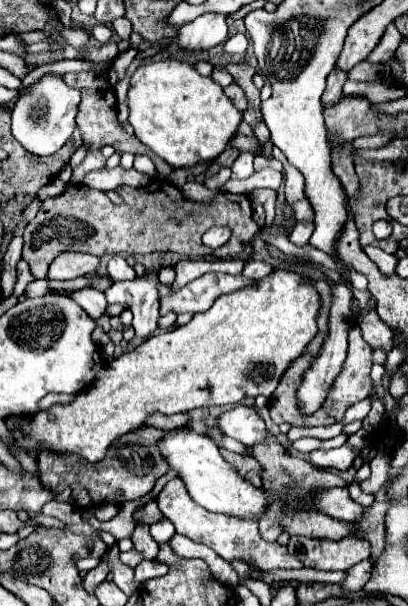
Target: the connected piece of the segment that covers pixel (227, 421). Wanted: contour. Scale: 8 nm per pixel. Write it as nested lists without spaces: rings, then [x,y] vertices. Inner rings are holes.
[[[237,406],[233,410],[227,410],[217,416],[217,426],[231,438],[243,442],[245,446],[253,446],[257,442],[263,442],[265,438],[265,422],[259,416],[255,408],[249,406]]]

